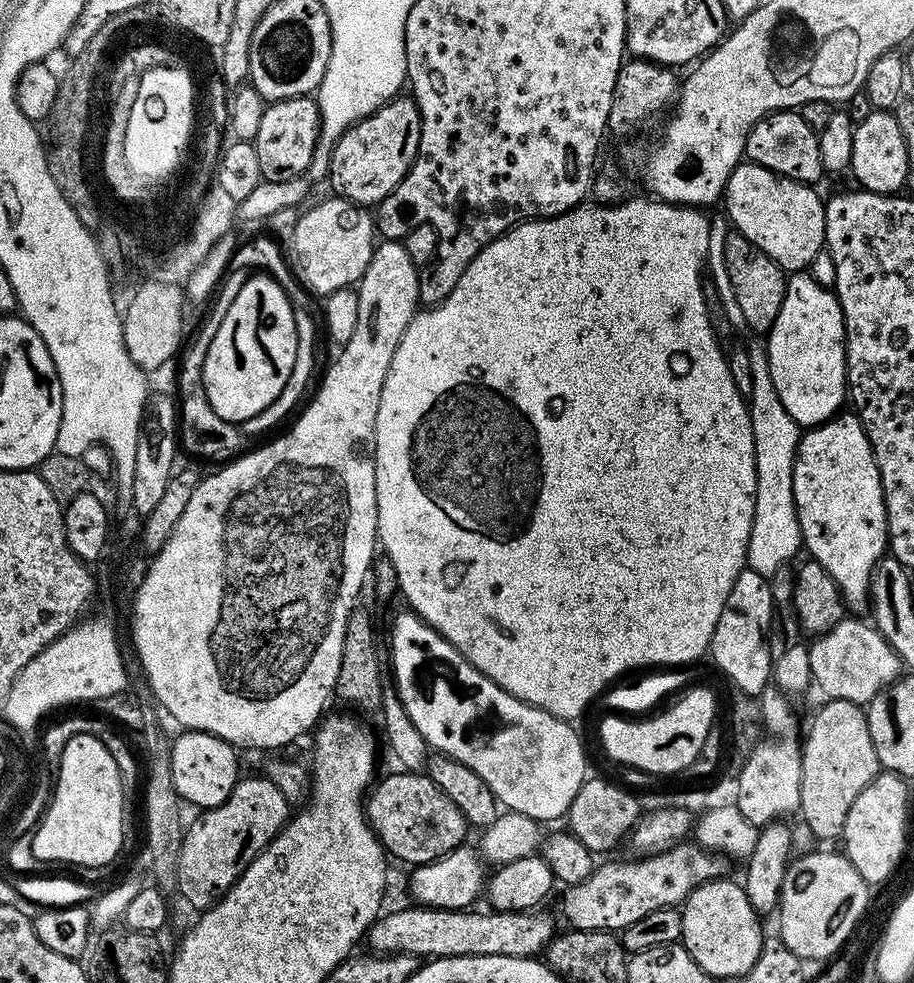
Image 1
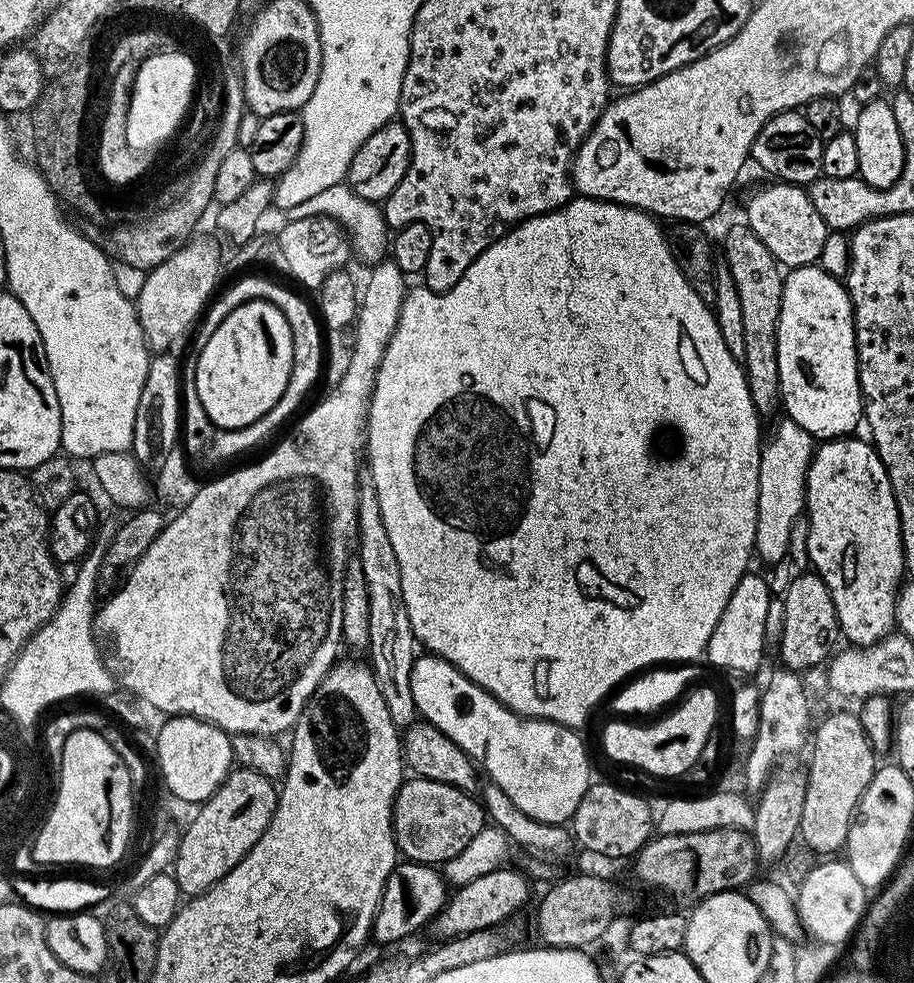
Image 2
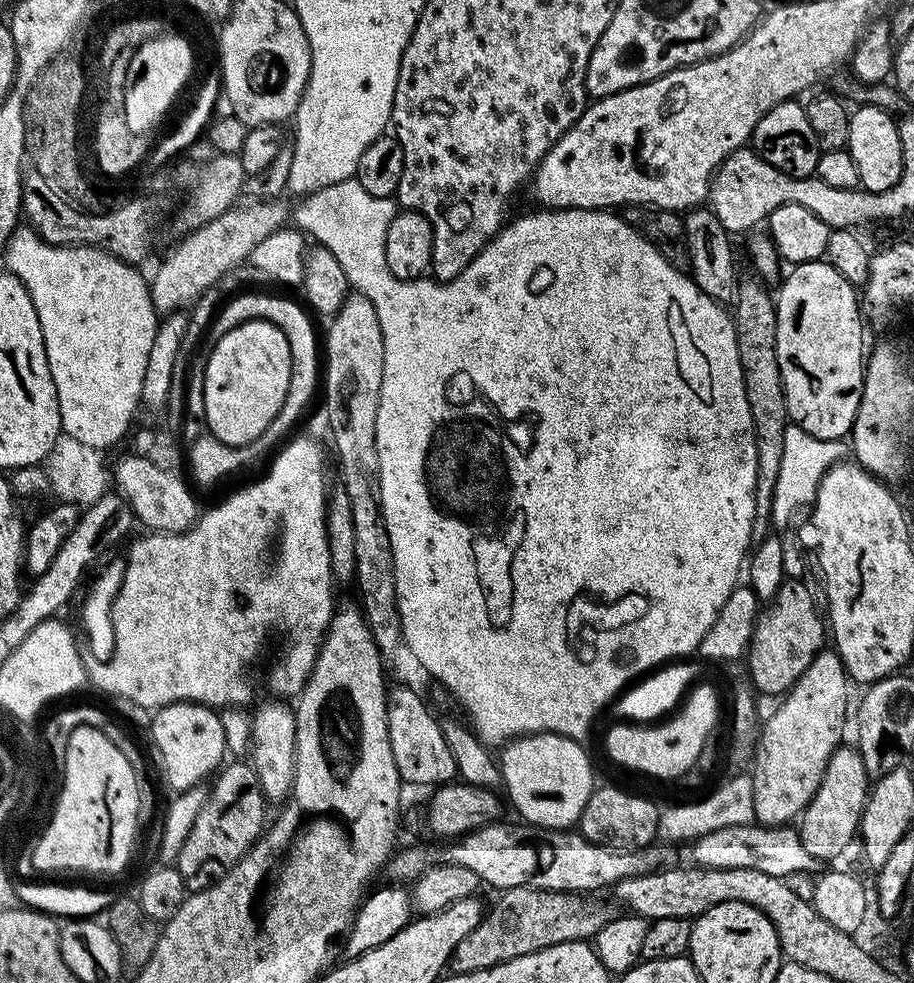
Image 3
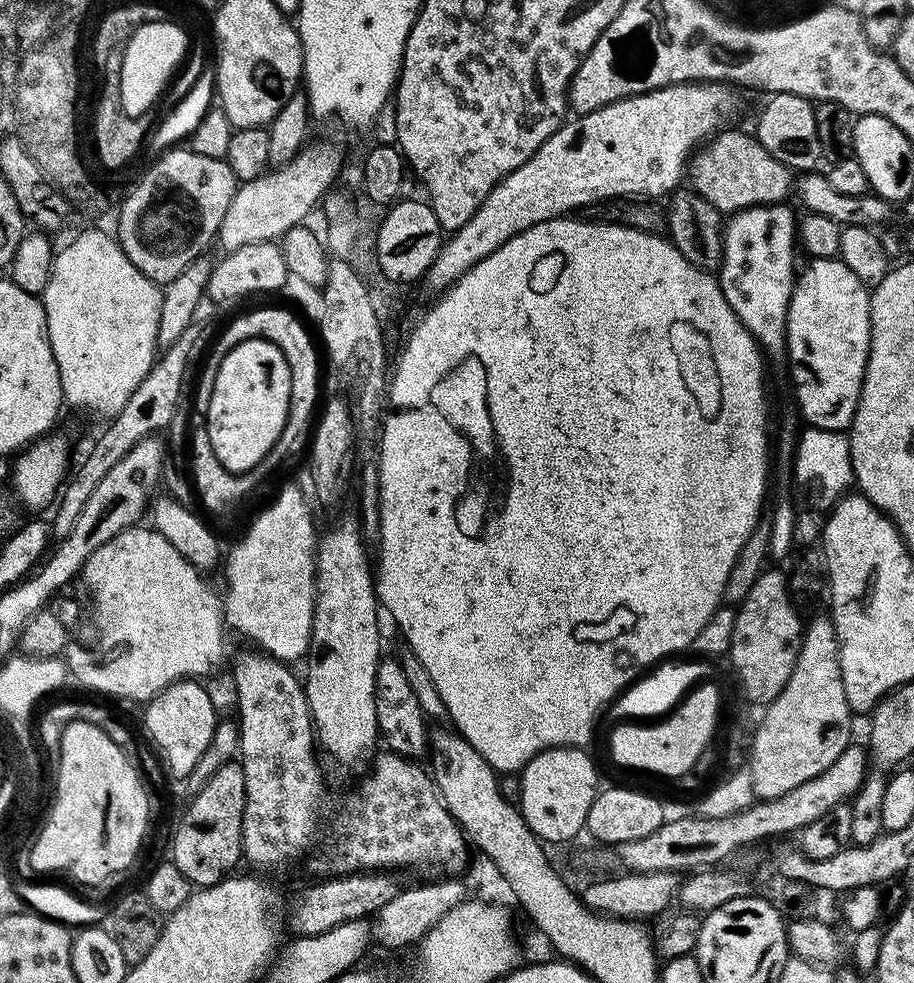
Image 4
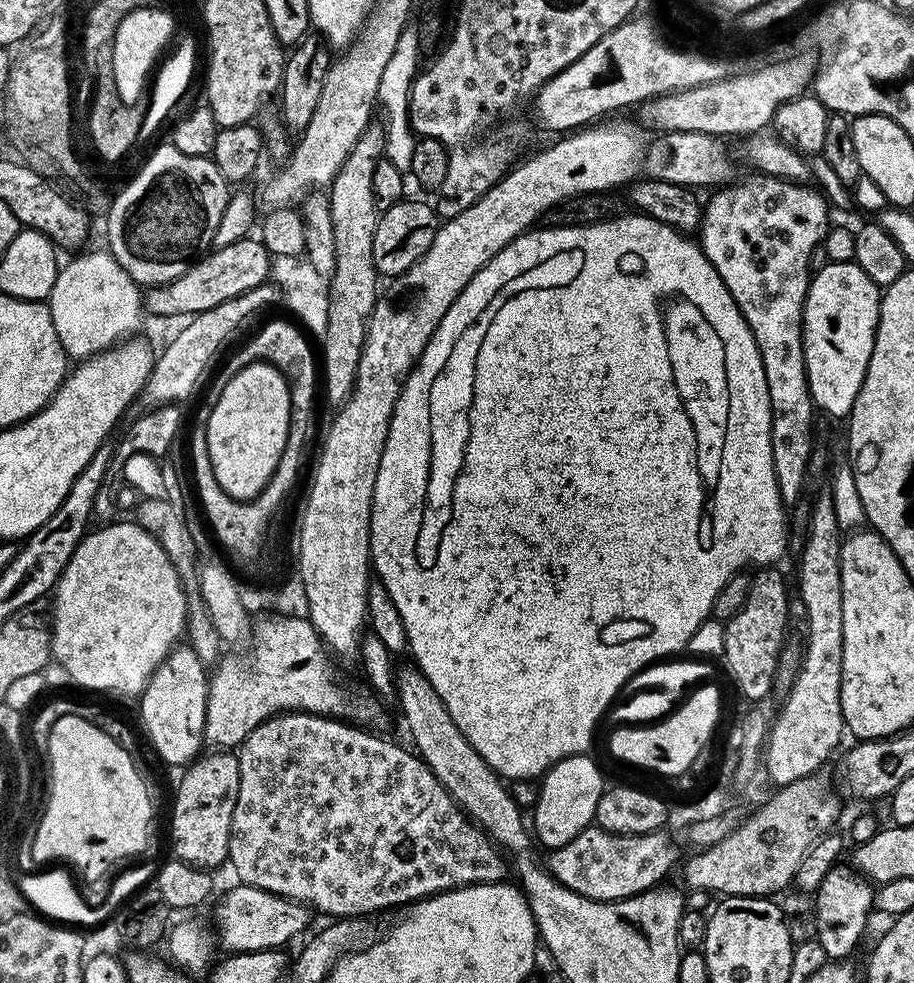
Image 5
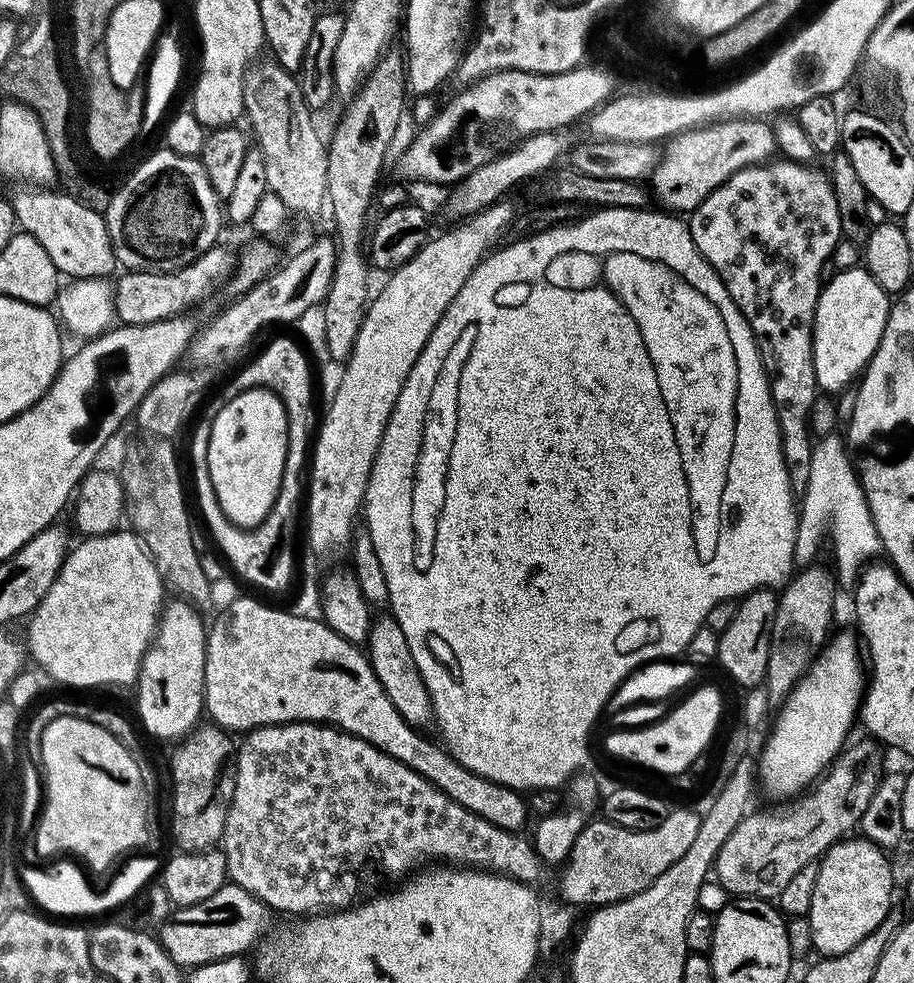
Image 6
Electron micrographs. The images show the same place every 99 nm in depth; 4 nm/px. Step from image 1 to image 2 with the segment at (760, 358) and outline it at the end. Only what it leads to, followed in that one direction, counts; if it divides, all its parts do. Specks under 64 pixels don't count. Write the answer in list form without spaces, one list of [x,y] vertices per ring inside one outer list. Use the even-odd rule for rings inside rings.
[[[783,417],[772,436],[760,451],[758,518],[755,522],[754,550],[766,562],[778,562],[788,552],[796,518],[805,509],[805,480],[812,454],[816,449],[814,438],[792,419]]]

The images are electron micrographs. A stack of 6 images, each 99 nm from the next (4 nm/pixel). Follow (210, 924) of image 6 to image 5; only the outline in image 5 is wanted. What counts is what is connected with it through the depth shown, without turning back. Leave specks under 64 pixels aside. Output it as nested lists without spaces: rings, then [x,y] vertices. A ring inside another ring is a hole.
[[[237,883],[216,904],[215,935],[220,944],[229,953],[257,952],[258,950],[280,950],[291,942],[295,936],[300,936],[308,928],[310,909],[306,904],[300,904],[290,898],[282,898],[278,894],[270,894],[266,890],[258,890],[249,884]]]

